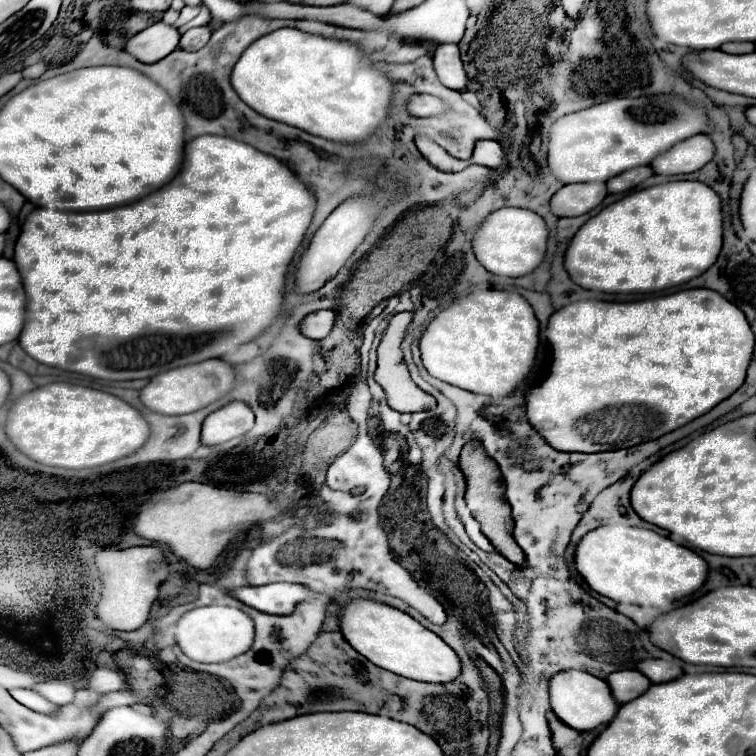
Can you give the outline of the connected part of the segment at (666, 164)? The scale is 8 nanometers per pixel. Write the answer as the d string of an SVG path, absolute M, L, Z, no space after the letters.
M706 134L690 136L676 142L668 152L662 152L650 162L654 174L688 174L700 170L714 156L714 144Z

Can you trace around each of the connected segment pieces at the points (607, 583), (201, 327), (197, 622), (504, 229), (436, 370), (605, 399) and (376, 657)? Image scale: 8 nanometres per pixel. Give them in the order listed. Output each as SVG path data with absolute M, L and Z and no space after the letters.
M600 526L582 536L576 546L574 566L584 582L614 602L638 606L666 606L694 594L706 580L706 562L666 536L636 526Z
M198 136L184 144L184 164L180 172L164 188L138 202L100 212L60 212L36 208L22 224L22 232L14 248L14 264L22 276L26 292L26 322L20 332L18 344L28 356L46 366L86 374L100 380L152 378L160 372L184 364L220 358L222 354L232 352L234 348L260 336L278 316L286 266L298 250L316 206L314 196L308 192L310 190L306 188L306 184L298 180L296 174L278 158L256 150L246 142L238 142L226 136Z
M202 606L188 610L176 622L176 644L180 650L196 662L226 662L244 654L252 646L252 620L238 608L228 606Z
M500 208L486 216L484 222L478 226L472 238L472 250L476 254L476 260L484 268L488 268L488 272L516 278L530 274L544 260L546 240L548 240L546 224L536 212L524 208Z
M472 290L434 316L418 346L430 376L476 394L506 396L524 384L534 364L538 320L518 292Z
M692 288L692 290L678 290L672 294L662 294L654 298L642 298L636 302L604 302L604 300L580 300L574 304L568 304L560 310L556 310L546 328L546 340L552 348L552 364L548 370L548 376L542 384L532 386L526 392L526 416L528 422L536 428L536 432L554 448L562 452L604 452L604 450L620 450L630 448L648 440L656 440L694 418L710 412L718 402L726 400L740 384L744 382L748 360L752 358L752 346L754 336L752 330L746 324L744 312L736 308L732 302L728 302L722 294L708 290L708 288Z
M352 598L340 608L338 618L340 632L348 644L384 670L424 682L448 682L460 674L460 662L452 648L398 608L368 598Z

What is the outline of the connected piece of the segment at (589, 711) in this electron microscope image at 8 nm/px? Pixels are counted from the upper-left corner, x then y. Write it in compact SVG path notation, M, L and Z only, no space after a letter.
M564 670L548 680L548 692L550 692L550 706L554 714L568 726L586 732L586 730L596 730L608 724L612 716L616 714L616 700L612 700L610 688L604 680L584 672L584 670Z

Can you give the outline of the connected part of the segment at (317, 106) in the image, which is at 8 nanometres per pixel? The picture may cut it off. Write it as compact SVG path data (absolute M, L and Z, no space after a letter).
M280 28L254 40L232 68L230 80L236 94L262 116L296 126L320 138L348 144L362 142L374 134L382 118L388 116L392 100L392 82L362 56L358 46L342 40L312 36L296 28Z

